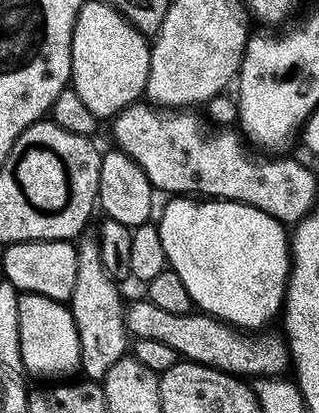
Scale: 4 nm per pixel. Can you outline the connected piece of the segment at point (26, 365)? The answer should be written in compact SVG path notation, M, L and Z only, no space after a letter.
M36 293L20 294L18 307L22 368L37 377L47 377L43 379L74 376L80 370L80 336L70 308L64 302Z

